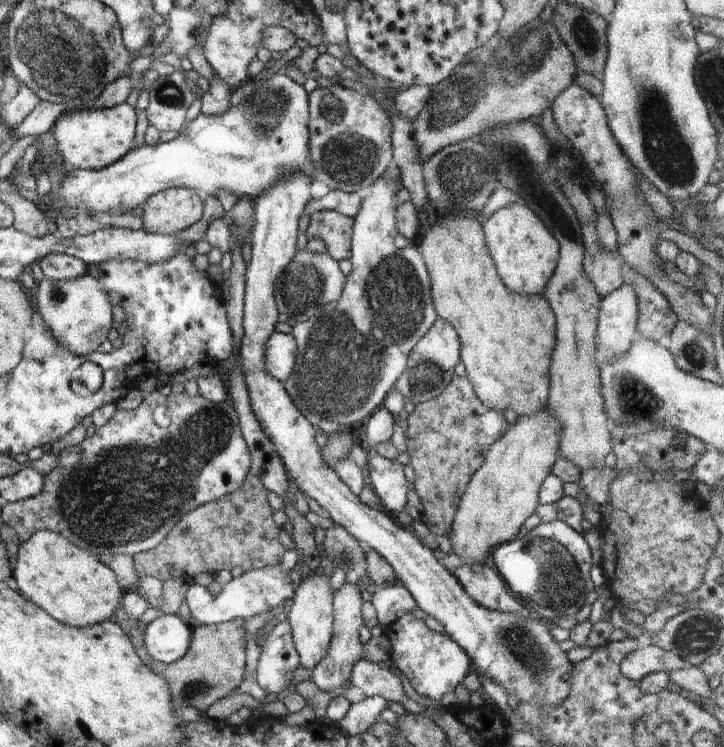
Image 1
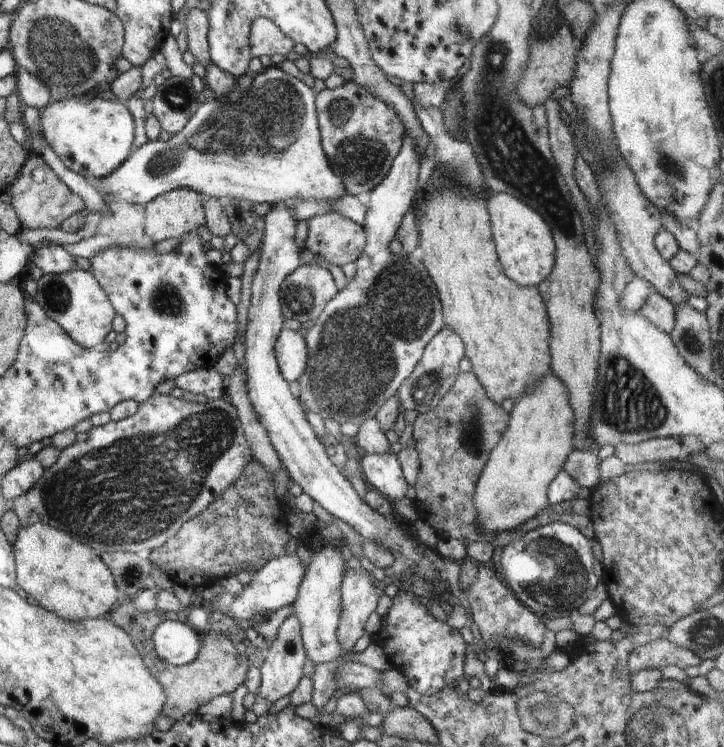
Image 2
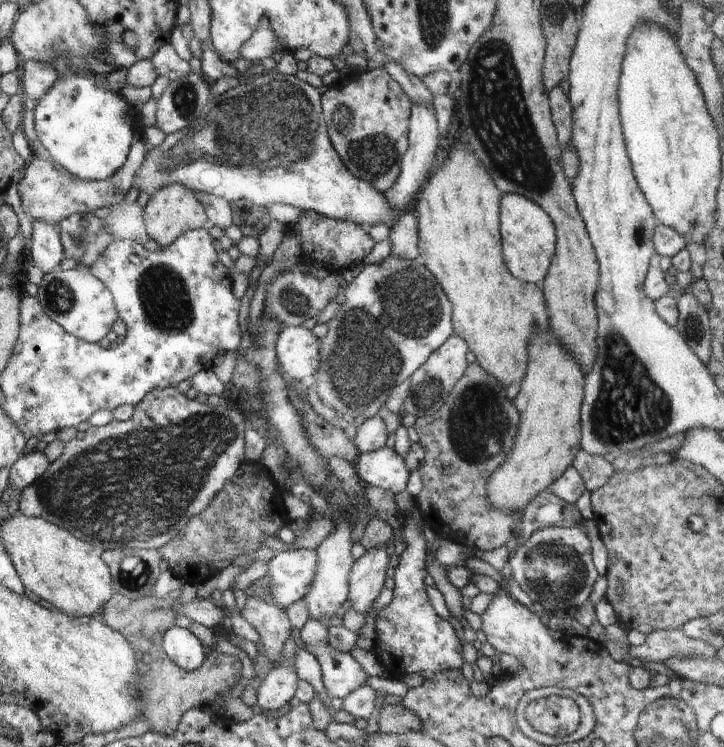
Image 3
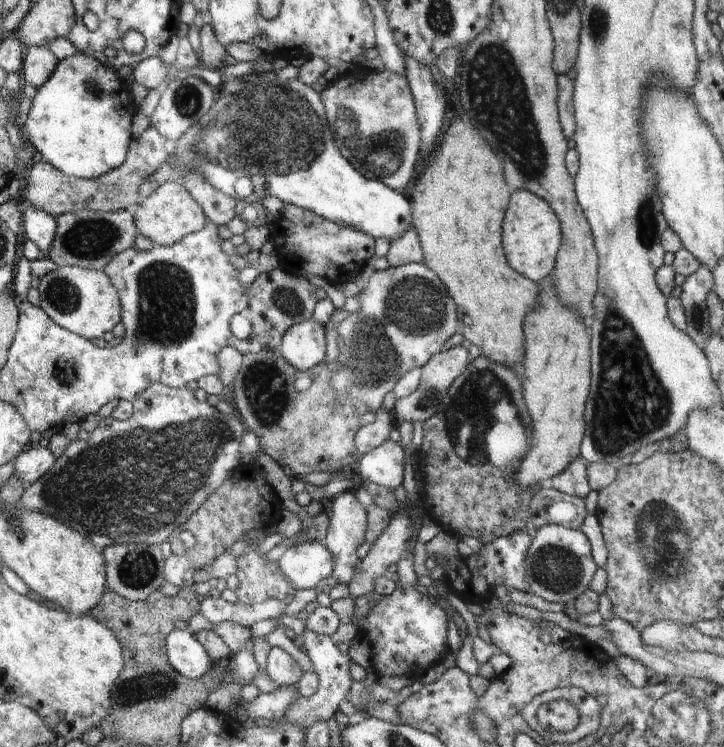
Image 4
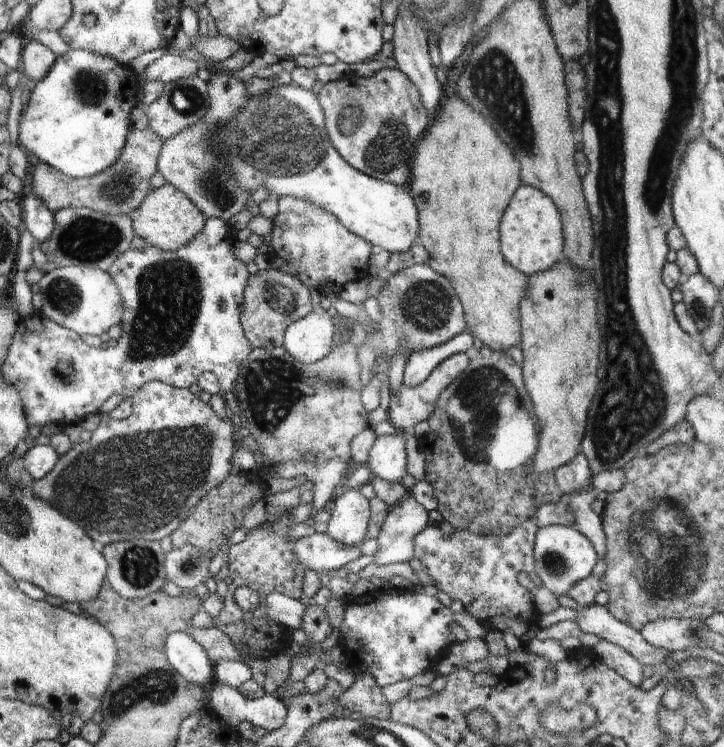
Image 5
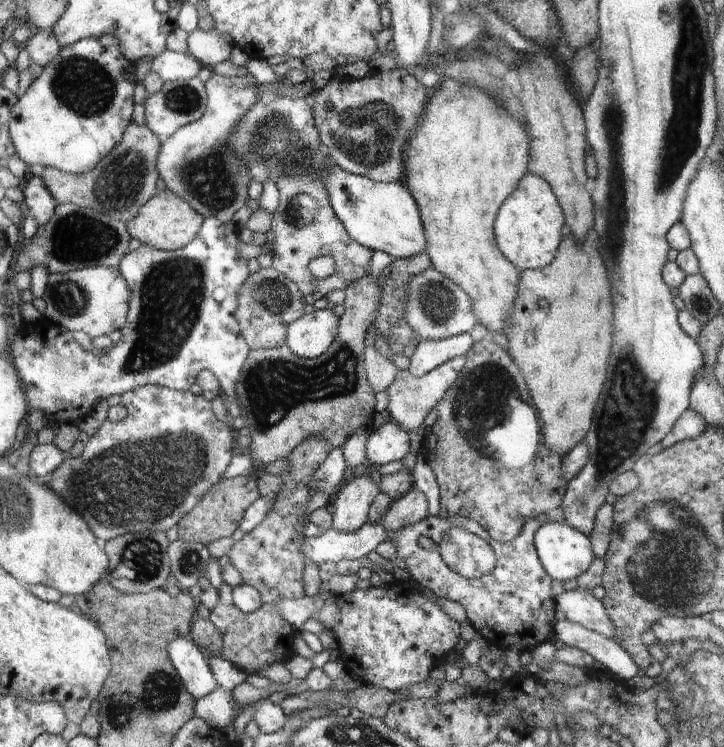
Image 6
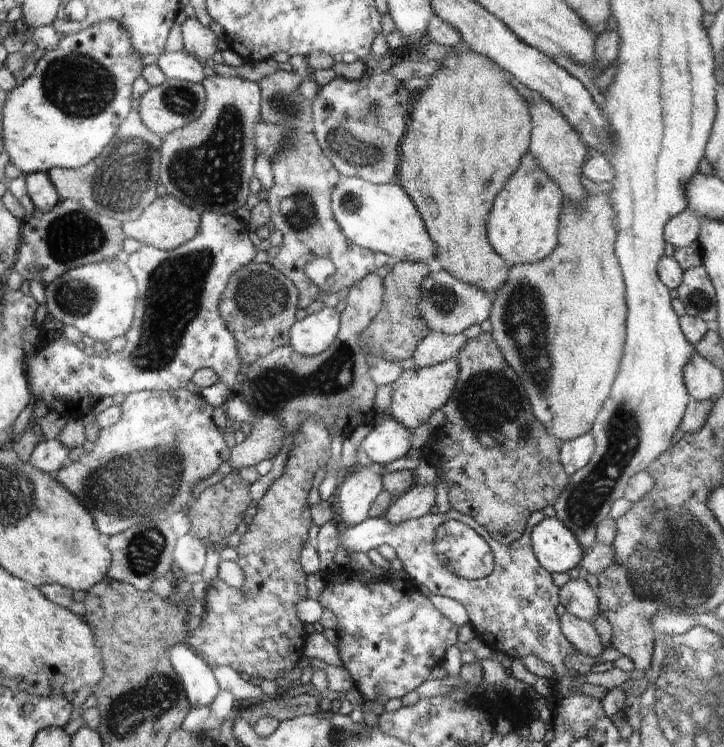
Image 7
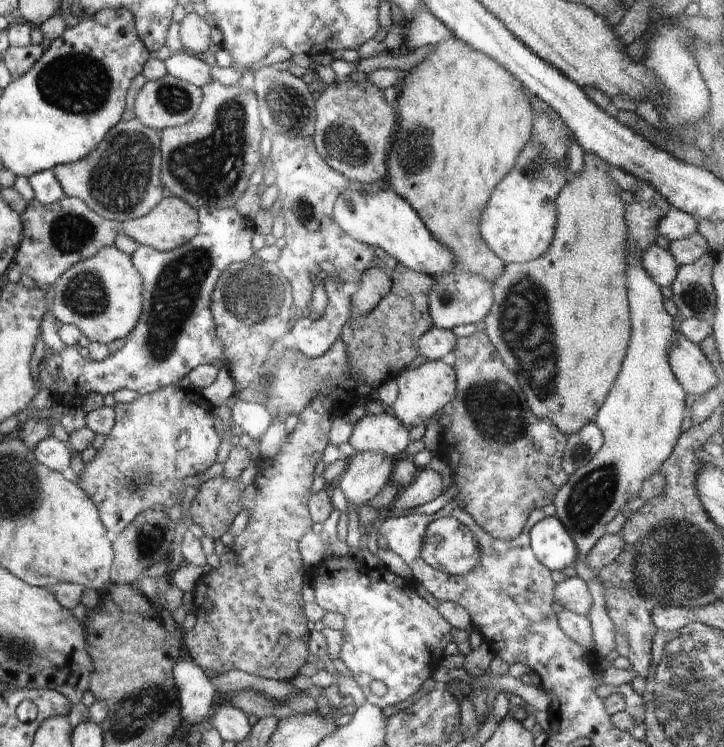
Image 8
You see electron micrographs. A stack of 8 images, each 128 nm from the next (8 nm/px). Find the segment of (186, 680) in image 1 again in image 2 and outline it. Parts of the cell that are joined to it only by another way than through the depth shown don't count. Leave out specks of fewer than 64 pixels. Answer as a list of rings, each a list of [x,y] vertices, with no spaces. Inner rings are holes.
[[[123,597],[108,614],[108,618],[113,624],[118,625],[124,632],[132,636],[144,665],[152,676],[162,684],[162,688],[166,692],[166,702],[162,708],[162,714],[168,716],[170,720],[178,720],[189,713],[197,713],[200,706],[208,704],[210,700],[218,696],[233,694],[240,685],[244,685],[249,662],[239,647],[234,647],[224,634],[215,632],[200,634],[200,652],[191,664],[173,666],[161,661],[154,652],[148,632],[169,617],[171,615],[158,609],[152,610],[152,612],[138,612],[132,599]]]

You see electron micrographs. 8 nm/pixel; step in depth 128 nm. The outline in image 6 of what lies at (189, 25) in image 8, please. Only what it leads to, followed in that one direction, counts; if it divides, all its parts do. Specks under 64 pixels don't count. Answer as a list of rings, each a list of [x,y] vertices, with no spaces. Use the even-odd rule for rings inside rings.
[[[196,28],[190,32],[187,40],[188,53],[198,60],[202,67],[212,68],[216,64],[229,61],[234,45],[213,30],[200,30]]]

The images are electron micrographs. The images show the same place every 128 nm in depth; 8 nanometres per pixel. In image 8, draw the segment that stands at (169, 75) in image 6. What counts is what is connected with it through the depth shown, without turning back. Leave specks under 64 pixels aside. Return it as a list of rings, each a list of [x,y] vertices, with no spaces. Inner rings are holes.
[[[187,50],[172,53],[164,61],[169,75],[192,83],[194,86],[202,88],[205,84],[213,80],[211,67],[208,63]]]

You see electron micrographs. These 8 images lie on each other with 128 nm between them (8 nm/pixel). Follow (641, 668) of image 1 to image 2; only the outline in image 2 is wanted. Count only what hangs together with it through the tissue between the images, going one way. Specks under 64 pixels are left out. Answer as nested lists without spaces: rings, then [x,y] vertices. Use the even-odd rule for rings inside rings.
[[[666,637],[658,638],[648,644],[636,645],[627,659],[630,676],[636,672],[676,666],[682,670],[700,665],[703,660],[692,654],[692,650],[678,648],[676,644],[668,642]]]

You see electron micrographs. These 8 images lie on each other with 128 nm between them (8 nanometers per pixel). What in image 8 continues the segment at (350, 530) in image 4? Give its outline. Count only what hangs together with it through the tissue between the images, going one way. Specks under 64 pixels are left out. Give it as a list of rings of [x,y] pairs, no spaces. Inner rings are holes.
[[[356,453],[346,459],[347,467],[338,479],[338,486],[348,502],[356,507],[374,498],[390,482],[396,460],[380,453]]]

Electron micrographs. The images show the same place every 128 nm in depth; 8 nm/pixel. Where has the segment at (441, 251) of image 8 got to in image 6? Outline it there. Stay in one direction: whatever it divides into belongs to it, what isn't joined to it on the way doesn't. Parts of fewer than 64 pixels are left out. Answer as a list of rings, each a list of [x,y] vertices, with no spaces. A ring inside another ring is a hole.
[[[277,96],[275,100],[272,100],[272,102],[270,102],[269,104],[264,104],[259,99],[258,103],[244,116],[243,120],[240,120],[238,126],[236,126],[236,131],[232,136],[231,144],[232,148],[236,150],[236,156],[238,156],[240,160],[243,161],[244,168],[248,168],[251,179],[256,180],[256,182],[264,183],[266,182],[266,180],[272,180],[272,182],[276,183],[280,177],[302,174],[309,175],[312,173],[316,173],[316,176],[318,176],[318,178],[323,181],[324,186],[326,186],[326,190],[328,191],[328,201],[330,207],[334,210],[336,217],[341,221],[341,224],[344,224],[344,228],[346,228],[346,232],[348,232],[348,235],[352,238],[352,240],[358,242],[358,244],[360,244],[361,246],[371,249],[373,252],[385,252],[386,254],[392,256],[394,259],[416,256],[416,254],[420,254],[420,252],[426,252],[426,236],[424,236],[422,220],[420,218],[415,198],[412,198],[412,194],[408,191],[408,188],[404,185],[403,182],[375,182],[374,180],[371,180],[366,176],[351,174],[350,172],[347,172],[346,170],[340,168],[338,164],[333,163],[331,157],[328,154],[328,150],[324,149],[322,142],[320,141],[320,134],[316,129],[314,114],[312,113],[312,106],[305,102],[305,98],[292,99],[291,97]]]

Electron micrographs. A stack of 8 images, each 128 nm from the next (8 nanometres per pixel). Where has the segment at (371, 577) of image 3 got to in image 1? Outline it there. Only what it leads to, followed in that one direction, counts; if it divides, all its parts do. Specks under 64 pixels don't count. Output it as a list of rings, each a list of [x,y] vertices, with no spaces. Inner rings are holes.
[[[346,580],[334,592],[332,640],[330,641],[326,656],[313,668],[310,679],[320,690],[332,692],[344,686],[345,682],[350,681],[349,678],[351,677],[353,666],[363,658],[363,644],[358,639],[358,632],[360,632],[360,628],[364,625],[364,619],[361,613],[364,600],[362,596],[364,594],[362,592],[363,589],[364,587],[359,581]]]

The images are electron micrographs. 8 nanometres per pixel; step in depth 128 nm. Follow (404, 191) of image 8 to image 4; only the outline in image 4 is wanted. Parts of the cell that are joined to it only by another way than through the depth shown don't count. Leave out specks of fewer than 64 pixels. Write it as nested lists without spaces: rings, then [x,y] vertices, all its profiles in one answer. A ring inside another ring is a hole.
[[[454,120],[450,124],[450,128],[446,130],[438,150],[434,148],[432,154],[430,154],[430,160],[426,158],[426,165],[424,171],[418,175],[416,185],[412,188],[411,194],[411,215],[413,227],[417,230],[417,235],[420,238],[420,244],[422,244],[422,250],[424,250],[424,264],[428,264],[430,270],[434,270],[438,275],[438,278],[445,284],[445,287],[449,290],[449,294],[452,300],[457,306],[458,326],[457,332],[460,333],[466,340],[466,345],[474,344],[482,350],[481,354],[484,354],[486,358],[491,361],[497,362],[507,367],[512,367],[517,362],[522,362],[522,356],[524,356],[524,333],[523,333],[523,320],[529,310],[532,310],[537,305],[539,299],[539,286],[530,279],[524,278],[519,272],[516,272],[506,260],[506,255],[503,249],[503,220],[507,206],[509,205],[509,198],[511,190],[507,185],[506,179],[502,176],[502,166],[500,166],[501,160],[496,160],[496,154],[486,140],[482,140],[482,136],[478,134],[478,130],[474,126],[470,126],[468,120]]]

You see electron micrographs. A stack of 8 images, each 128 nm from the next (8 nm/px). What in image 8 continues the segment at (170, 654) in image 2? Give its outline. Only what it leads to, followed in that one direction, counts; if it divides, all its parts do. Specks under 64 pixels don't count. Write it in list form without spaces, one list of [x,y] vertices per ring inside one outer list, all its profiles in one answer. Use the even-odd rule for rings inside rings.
[[[188,656],[178,659],[173,668],[173,677],[179,690],[182,724],[187,727],[206,720],[220,697],[202,669]]]

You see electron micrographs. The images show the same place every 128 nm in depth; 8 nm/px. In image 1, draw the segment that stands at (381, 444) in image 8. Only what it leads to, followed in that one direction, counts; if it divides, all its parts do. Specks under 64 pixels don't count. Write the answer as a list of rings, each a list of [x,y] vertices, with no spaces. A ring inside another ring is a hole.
[[[372,453],[368,456],[367,483],[379,496],[388,514],[396,516],[404,510],[408,498],[406,494],[411,487],[404,475],[404,468],[396,460],[390,460]]]

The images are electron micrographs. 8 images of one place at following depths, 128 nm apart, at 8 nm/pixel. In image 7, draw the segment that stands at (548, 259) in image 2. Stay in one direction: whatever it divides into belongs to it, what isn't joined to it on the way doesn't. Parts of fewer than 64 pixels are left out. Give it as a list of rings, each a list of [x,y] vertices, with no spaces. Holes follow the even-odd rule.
[[[528,151],[498,192],[488,220],[488,240],[509,268],[516,264],[538,264],[554,252],[558,244],[562,194],[558,183],[541,170],[540,163]]]

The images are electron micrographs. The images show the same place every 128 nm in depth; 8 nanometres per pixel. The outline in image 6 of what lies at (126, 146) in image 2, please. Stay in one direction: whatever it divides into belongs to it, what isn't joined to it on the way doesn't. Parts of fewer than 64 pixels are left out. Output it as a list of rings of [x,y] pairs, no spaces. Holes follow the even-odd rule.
[[[98,36],[98,38],[82,39],[79,43],[72,44],[71,47],[61,48],[60,54],[43,68],[42,74],[32,82],[32,85],[26,92],[18,95],[18,100],[11,110],[11,138],[14,154],[27,165],[27,167],[35,168],[36,172],[43,170],[45,167],[58,168],[64,173],[74,176],[86,174],[93,171],[108,155],[111,154],[112,148],[116,148],[116,144],[120,143],[124,130],[132,121],[134,102],[134,90],[137,85],[135,77],[136,66],[126,60],[118,48],[118,40],[114,36]]]

